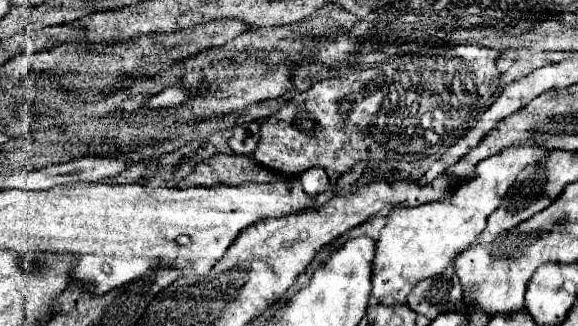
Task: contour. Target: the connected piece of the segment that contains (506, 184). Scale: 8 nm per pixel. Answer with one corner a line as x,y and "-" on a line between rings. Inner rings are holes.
512,146
496,156
490,156
476,166
472,180
462,182
452,196
424,204
418,208
394,208
376,244
376,258
372,262
372,296
378,304
406,304
408,292
426,278
432,278
454,262
454,258
468,250
486,228
488,216
500,206
502,196
512,188
516,176
528,166
548,156
536,146

